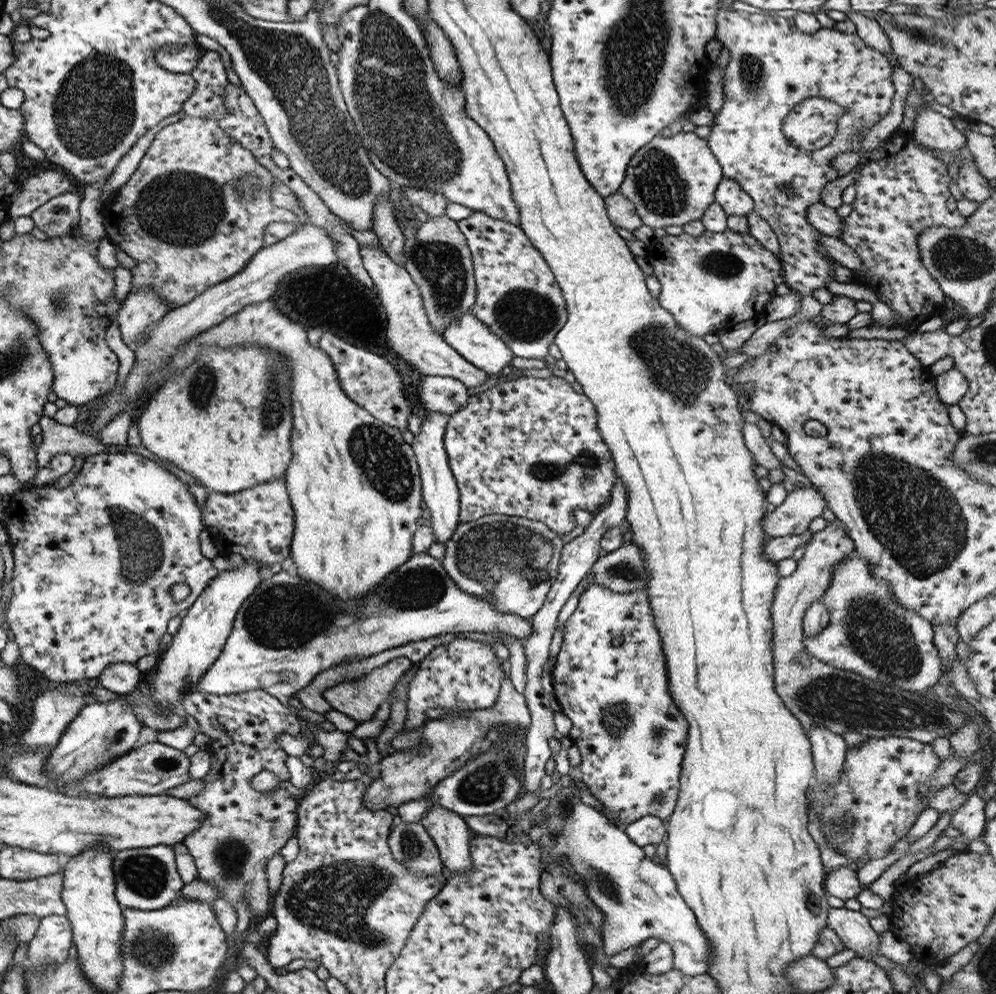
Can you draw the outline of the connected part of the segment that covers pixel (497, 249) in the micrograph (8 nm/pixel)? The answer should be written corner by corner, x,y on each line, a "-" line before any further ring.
473,211
467,218
458,220
456,224
470,250
474,268
473,284
476,293
469,312
505,342
513,356
535,358
535,360
545,358
549,344
553,343
557,331
565,324
567,312
560,288
547,263
529,243
520,228
509,224
508,221
491,218
481,211

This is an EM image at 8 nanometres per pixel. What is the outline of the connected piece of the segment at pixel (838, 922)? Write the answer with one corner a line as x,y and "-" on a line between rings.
845,907
826,910
826,926
837,935
844,948
855,951
856,956
868,961
878,954
878,934
869,926
869,920
860,911

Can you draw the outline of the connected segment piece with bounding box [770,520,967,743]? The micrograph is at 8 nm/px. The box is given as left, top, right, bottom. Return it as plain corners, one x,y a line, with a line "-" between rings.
836,520
827,522
821,531
811,535
809,542
805,544
803,557
796,562
796,569
785,577
780,577
775,587
773,602
770,606
770,617
772,620
771,640
771,664
773,664
773,690
783,701
785,710
793,714
793,718
801,724
807,735
809,729
814,726
825,727
836,735
844,732
855,731
865,738
899,737
910,738
917,742
930,743
935,738
951,737
967,723
967,710
961,706
961,702
954,699
945,686
937,683
933,688
923,693
911,693
909,691
897,690
885,684
871,682
867,678
861,678
853,672
835,669
823,662
809,656
805,646
801,646
803,633
803,616
806,608
816,600
820,600
824,590
829,586
833,567
840,563
846,556
854,552
853,541
846,535
843,526

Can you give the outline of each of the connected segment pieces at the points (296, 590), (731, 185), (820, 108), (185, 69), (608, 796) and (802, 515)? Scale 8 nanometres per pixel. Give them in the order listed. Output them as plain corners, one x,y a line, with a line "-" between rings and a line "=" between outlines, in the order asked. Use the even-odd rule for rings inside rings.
426,552
413,553
413,555
409,556
401,566
397,566
395,570
392,570
391,574
387,575
379,584
376,584
376,587
370,593
362,596
362,599
359,602
352,600
342,601
341,599
334,597
329,591
322,589
319,585
307,582
305,579
298,577
292,571
277,570
276,572
273,572
271,578
264,580
261,579
257,588
255,588
255,590
253,590
253,592
243,601
243,604
241,604
235,618
233,619
231,632
227,637
227,641
225,641
225,645
221,648
221,653
219,653
215,662
213,662
213,665
209,666
207,671
201,675
201,679
197,680
197,685
191,687
191,691
209,694
241,694
245,693
245,691
260,689
261,691
267,692
267,694
273,696
273,698
276,698
278,702
281,702
282,706
285,706
285,708
287,708
287,710
298,719
300,718
313,726
318,726
318,724
325,719
324,715
310,711
301,706
295,706
295,704
292,704
290,697
311,683
313,678
315,678
315,676
320,672
335,667
335,664
343,663
345,661
353,661
353,659
366,659
385,650
389,650
390,648
403,646
412,641
420,641
424,638
429,638
429,636
449,634
449,632
469,631
488,632
492,634
505,633
513,635
515,638
520,640
524,640
531,634
532,621
530,618
523,618
509,612
497,612
488,602
485,602
472,594
467,594
463,590
459,590
457,585
443,570
440,560
429,556
=
722,178
714,192
714,202
727,215
746,216
752,212
751,198
737,186
737,182
=
819,97
804,98
785,115
781,130
789,144
801,150
817,150
835,134
835,121
846,110
=
195,42
185,45
166,44
154,50
154,59
161,68
169,72
187,74
197,66
202,49
=
598,584
589,585
579,595
575,609
564,622
564,631
562,633
563,641
554,662
553,670
549,672
551,686
553,687
551,695
557,699
559,712
571,721
571,728
567,737
572,742
572,745
577,746
577,750
579,750
579,781
585,784
585,788
589,790
593,798
596,798
602,804
602,808
608,810
608,813
611,814
614,820
618,820
621,827
647,815
665,821
674,809
679,790
679,773
686,743
687,722
681,713
677,711
677,707
673,704
673,699
669,694
663,647
661,647
661,640
657,629
653,626
653,617
649,608
646,591
639,589
616,593
-
616,636
621,638
619,646
615,646
611,642
612,638
=
794,487
781,504
768,508
762,518
762,529
769,537
798,535
807,530
809,522
826,508
823,493
811,487

